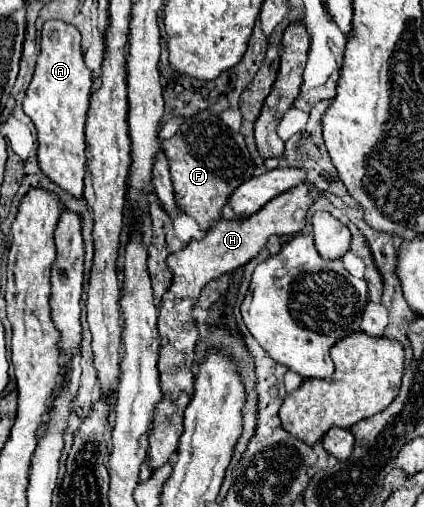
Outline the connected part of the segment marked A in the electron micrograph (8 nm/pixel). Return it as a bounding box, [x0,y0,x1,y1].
[22,20,92,200]

